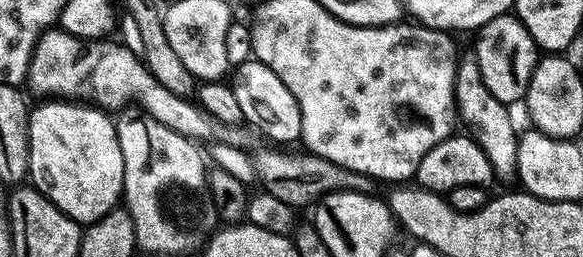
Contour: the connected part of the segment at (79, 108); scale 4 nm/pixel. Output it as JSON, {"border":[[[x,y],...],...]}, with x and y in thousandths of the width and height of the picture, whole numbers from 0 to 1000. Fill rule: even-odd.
{"border":[[[81,385],[75,409],[67,409],[51,428],[50,467],[46,475],[46,521],[50,525],[50,704],[58,732],[89,782],[99,813],[118,852],[136,864],[137,879],[156,875],[166,852],[173,852],[187,817],[199,809],[206,794],[211,759],[211,607],[208,603],[208,556],[201,541],[197,506],[197,471],[192,467],[178,428],[165,416],[161,405],[127,409],[122,385]]]}

